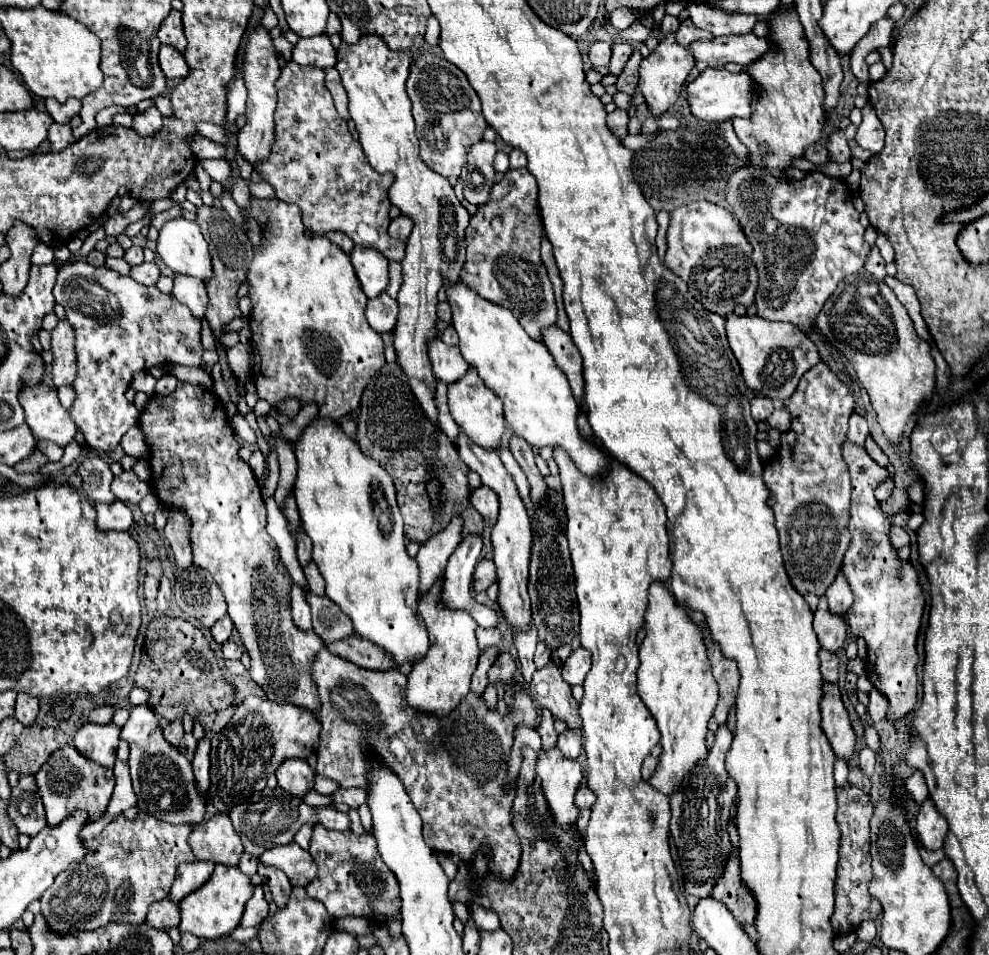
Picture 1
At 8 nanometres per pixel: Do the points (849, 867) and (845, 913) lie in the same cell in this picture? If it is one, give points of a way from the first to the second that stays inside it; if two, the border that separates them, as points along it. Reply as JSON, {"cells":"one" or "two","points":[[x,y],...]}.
{"cells":"one","points":[[839,895]]}

